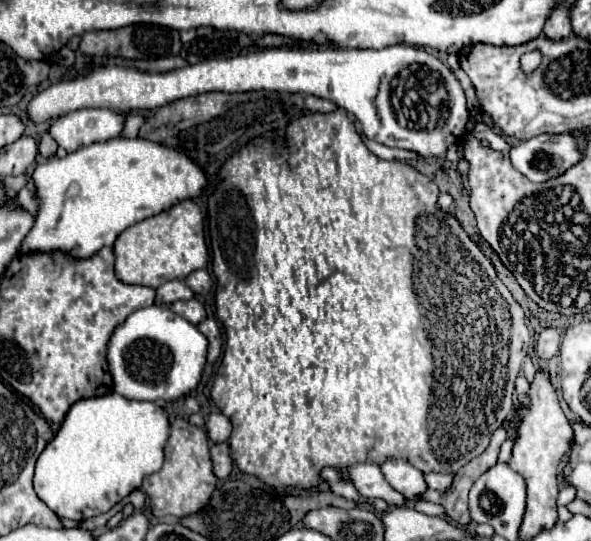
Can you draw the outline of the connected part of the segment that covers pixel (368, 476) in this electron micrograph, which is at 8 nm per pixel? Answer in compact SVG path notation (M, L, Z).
M356 463L346 469L348 479L356 487L356 491L366 499L382 499L388 505L404 505L406 499L398 491L394 491L384 479L382 471L374 463Z

